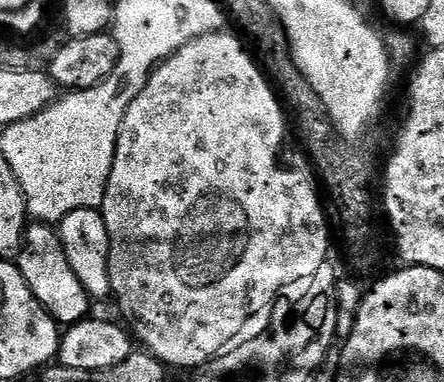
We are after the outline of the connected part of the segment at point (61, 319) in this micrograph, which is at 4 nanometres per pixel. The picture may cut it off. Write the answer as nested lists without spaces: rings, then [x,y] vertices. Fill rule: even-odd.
[[[41,222],[31,223],[22,238],[22,251],[18,253],[16,263],[32,294],[36,294],[36,298],[50,311],[59,325],[69,326],[91,315],[92,297],[86,293],[80,278],[76,278],[72,270],[57,227]]]

